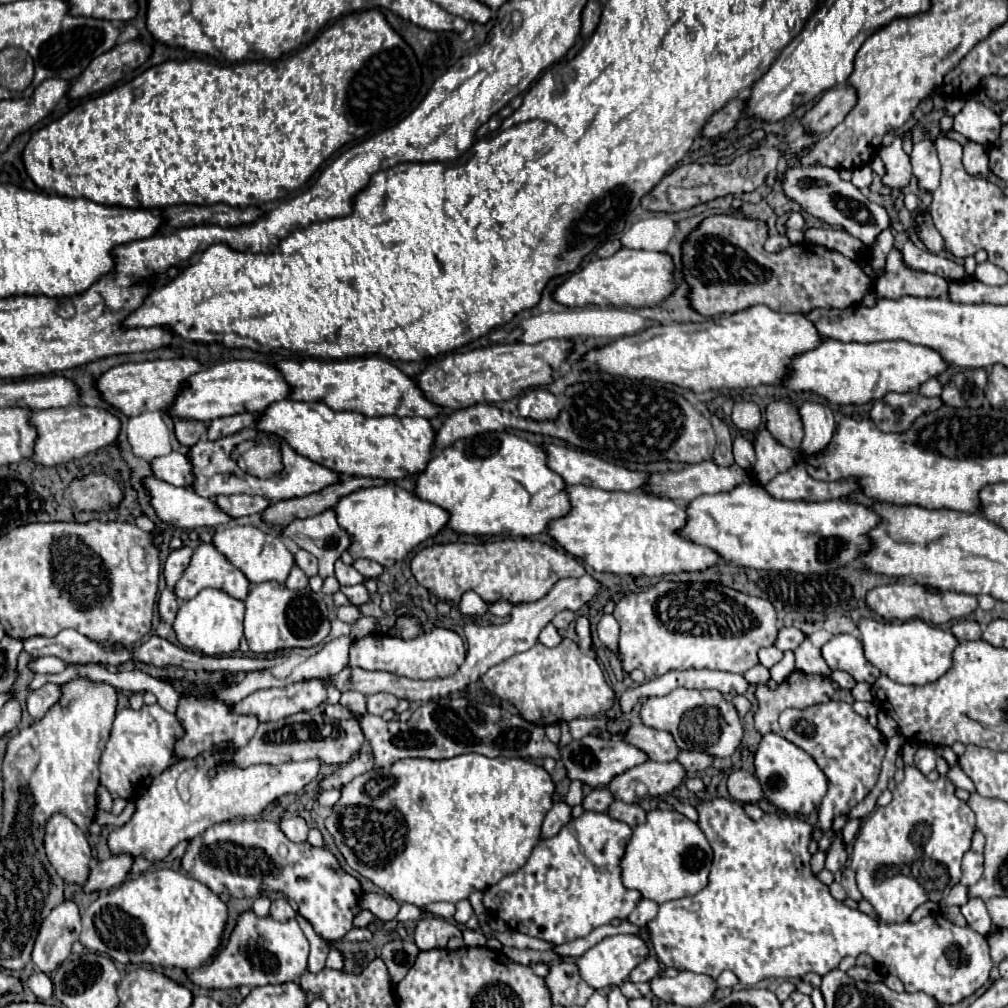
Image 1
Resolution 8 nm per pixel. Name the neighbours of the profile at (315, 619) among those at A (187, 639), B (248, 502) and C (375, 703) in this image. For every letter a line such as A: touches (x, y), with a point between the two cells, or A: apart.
A: touches (243, 618)
B: apart
C: apart

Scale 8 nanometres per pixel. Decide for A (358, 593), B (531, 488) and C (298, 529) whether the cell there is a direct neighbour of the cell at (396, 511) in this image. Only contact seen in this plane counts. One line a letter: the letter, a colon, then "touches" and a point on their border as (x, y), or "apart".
A: apart
B: touches (432, 503)
C: touches (342, 529)

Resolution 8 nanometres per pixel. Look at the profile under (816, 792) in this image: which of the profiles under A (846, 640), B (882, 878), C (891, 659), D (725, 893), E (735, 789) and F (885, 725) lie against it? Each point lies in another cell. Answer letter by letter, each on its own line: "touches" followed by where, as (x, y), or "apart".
A: apart
B: apart
C: apart
D: touches (789, 814)
E: touches (759, 783)
F: apart

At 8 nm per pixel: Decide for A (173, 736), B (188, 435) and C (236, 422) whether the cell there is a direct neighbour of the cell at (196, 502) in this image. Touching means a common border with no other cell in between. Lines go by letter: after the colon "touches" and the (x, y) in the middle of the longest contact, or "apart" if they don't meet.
A: apart
B: apart
C: apart

